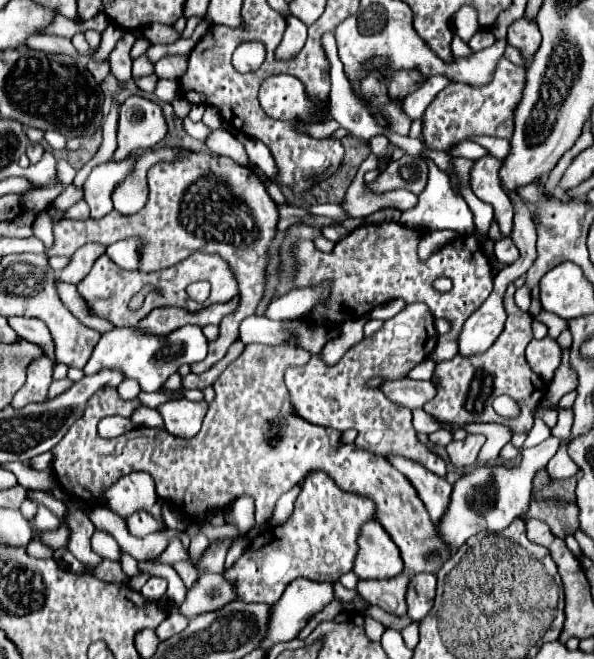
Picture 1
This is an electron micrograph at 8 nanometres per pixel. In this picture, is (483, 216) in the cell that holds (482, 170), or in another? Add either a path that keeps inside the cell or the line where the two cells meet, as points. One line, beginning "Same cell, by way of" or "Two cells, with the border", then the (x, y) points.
Two cells, with the border (469, 182), (471, 188), (473, 189), (473, 192), (477, 195), (477, 198), (480, 198), (483, 202), (486, 202), (487, 204), (493, 206), (496, 218)

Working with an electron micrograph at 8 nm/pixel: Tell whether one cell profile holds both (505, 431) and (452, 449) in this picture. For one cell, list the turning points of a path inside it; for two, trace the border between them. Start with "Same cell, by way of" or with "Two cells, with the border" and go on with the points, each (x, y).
Two cells, with the border (468, 435), (477, 433), (484, 434), (486, 436), (486, 446), (480, 450), (477, 458), (477, 463)

